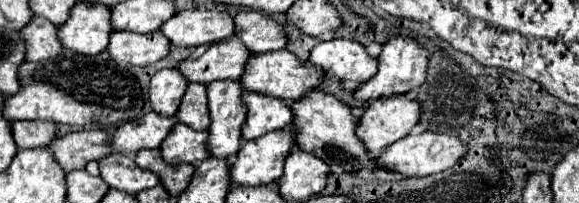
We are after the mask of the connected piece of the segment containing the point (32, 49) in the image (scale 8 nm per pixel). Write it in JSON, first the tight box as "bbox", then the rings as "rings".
{"bbox":[20,17,62,61],"rings":[[[34,17],[28,25],[24,25],[20,29],[20,35],[24,37],[26,45],[26,61],[42,61],[56,57],[62,49],[56,31],[58,27],[42,17]]]}

